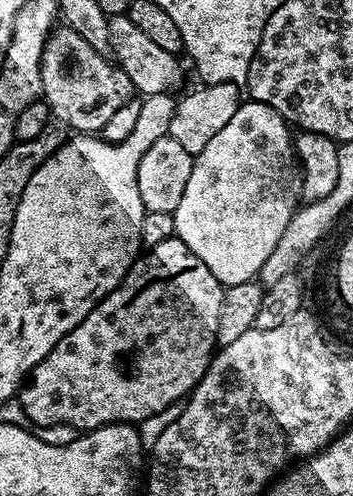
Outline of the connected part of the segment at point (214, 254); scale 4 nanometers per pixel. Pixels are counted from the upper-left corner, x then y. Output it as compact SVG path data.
M251 99L245 100L238 107L238 111L234 111L230 123L226 123L226 127L222 127L222 131L218 131L218 135L214 135L214 139L210 139L210 143L206 143L206 147L202 147L202 151L195 154L190 179L186 183L186 191L182 191L182 203L178 203L174 214L176 236L182 239L182 243L186 243L186 247L190 247L190 251L194 251L194 255L198 255L198 259L202 259L202 263L206 263L206 267L210 267L210 275L214 275L214 279L218 279L221 285L227 287L234 283L251 281L259 274L262 263L270 259L270 251L274 251L278 239L282 239L282 231L286 231L286 223L290 223L290 219L296 214L298 202L301 200L301 176L294 148L294 133L283 115L274 111L274 107L266 103L258 103Z

